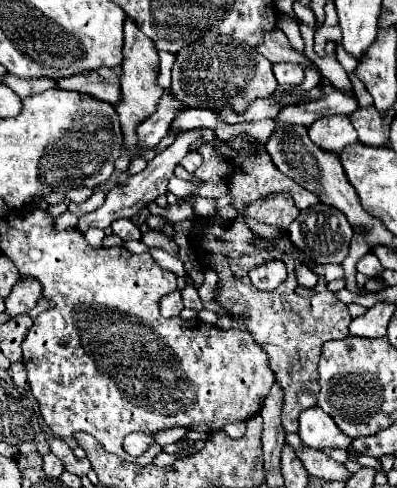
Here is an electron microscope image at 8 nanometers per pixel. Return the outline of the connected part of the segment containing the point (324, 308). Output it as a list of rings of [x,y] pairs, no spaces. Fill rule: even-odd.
[[[275,193],[267,199],[259,199],[251,203],[245,211],[247,217],[253,217],[259,223],[265,225],[275,225],[281,229],[281,235],[273,237],[269,249],[259,249],[253,245],[253,241],[261,239],[257,237],[251,227],[243,221],[243,217],[237,217],[227,223],[227,227],[221,225],[211,225],[207,219],[201,219],[201,225],[193,227],[195,233],[211,233],[215,239],[227,241],[227,253],[215,253],[211,249],[203,249],[203,267],[211,269],[217,273],[219,281],[219,293],[215,297],[217,307],[221,307],[233,321],[241,323],[255,341],[259,341],[261,349],[267,353],[269,369],[275,373],[277,385],[283,389],[285,399],[283,399],[283,429],[285,433],[297,433],[297,417],[303,409],[315,407],[317,405],[317,395],[319,395],[319,373],[317,373],[317,363],[321,357],[321,345],[329,339],[343,339],[349,335],[349,323],[351,315],[347,311],[347,305],[341,303],[329,289],[327,281],[319,279],[319,283],[313,287],[313,297],[305,299],[297,295],[297,275],[295,267],[297,265],[309,265],[313,267],[315,263],[301,251],[297,249],[289,235],[287,227],[295,221],[299,215],[299,209],[295,207],[293,199],[287,193]],[[269,259],[281,259],[287,265],[287,281],[281,283],[273,291],[261,291],[257,289],[249,277],[247,271],[263,261]]]

